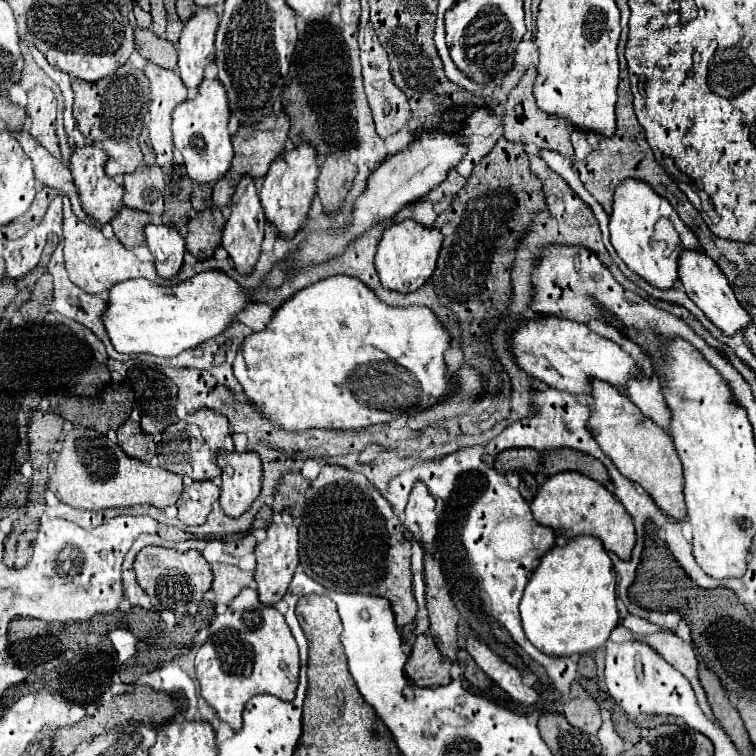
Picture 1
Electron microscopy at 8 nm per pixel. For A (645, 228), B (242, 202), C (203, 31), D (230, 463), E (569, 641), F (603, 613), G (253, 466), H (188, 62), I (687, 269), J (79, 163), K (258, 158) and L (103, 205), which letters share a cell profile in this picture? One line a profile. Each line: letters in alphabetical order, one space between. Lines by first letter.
A
B
C H
D G
E F
I
J L
K

